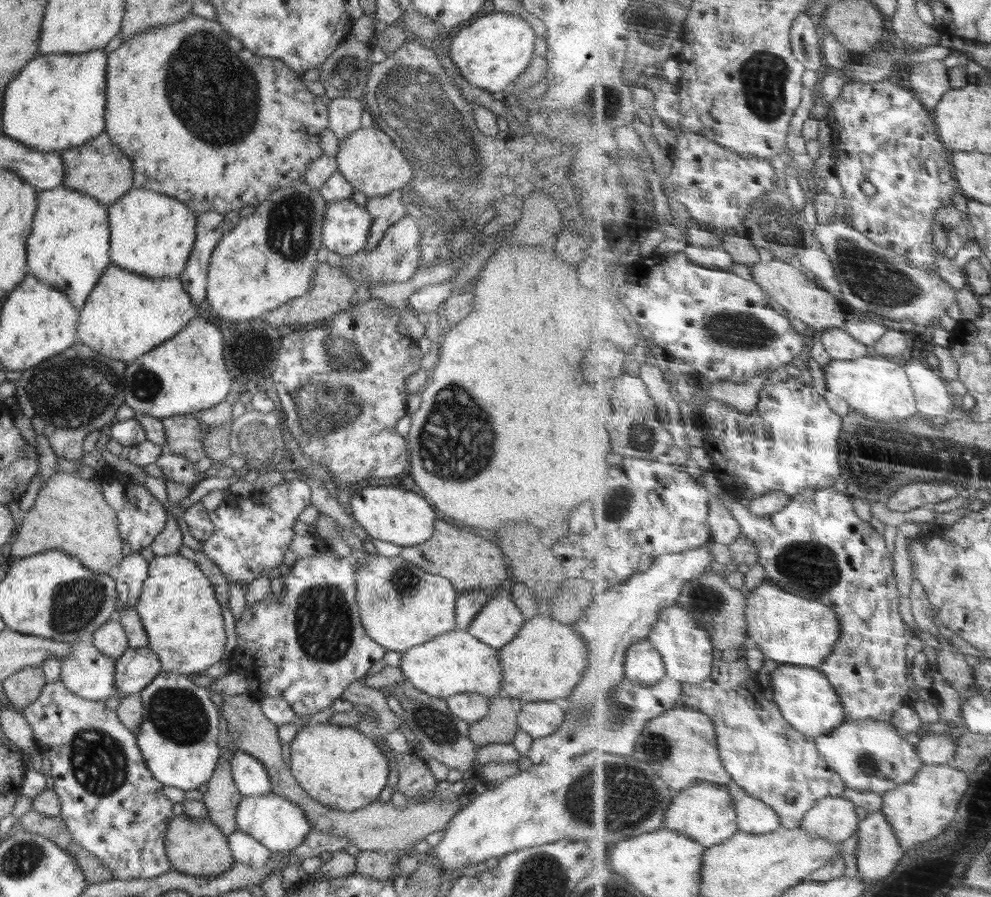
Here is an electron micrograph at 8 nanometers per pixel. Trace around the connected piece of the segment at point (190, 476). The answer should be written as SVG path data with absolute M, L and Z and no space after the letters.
M162 452L155 463L164 473L164 480L171 480L193 489L203 479L201 472L194 470L187 458L172 452Z

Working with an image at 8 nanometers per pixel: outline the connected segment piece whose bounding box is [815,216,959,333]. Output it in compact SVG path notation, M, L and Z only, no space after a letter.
M844 217L832 218L830 223L818 223L815 227L815 237L823 242L824 250L831 256L836 272L842 282L842 301L851 312L875 312L890 319L901 321L911 319L921 333L928 333L933 328L940 328L946 316L953 315L958 298L958 291L948 282L942 280L938 272L924 272L914 268L911 262L893 248L886 248L867 234L856 230Z

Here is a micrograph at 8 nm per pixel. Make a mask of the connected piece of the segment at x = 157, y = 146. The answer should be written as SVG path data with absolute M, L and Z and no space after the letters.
M189 14L180 22L150 27L144 33L123 41L119 48L108 54L108 68L105 71L105 132L132 161L133 187L155 190L170 198L175 198L183 202L196 215L210 210L225 215L228 212L239 212L244 206L257 207L275 190L290 188L305 180L310 164L323 155L319 142L322 131L329 129L327 106L318 99L318 96L308 90L298 74L288 69L284 62L254 55L214 19L206 20L206 18Z

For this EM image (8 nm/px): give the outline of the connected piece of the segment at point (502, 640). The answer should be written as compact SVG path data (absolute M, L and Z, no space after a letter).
M502 592L478 612L467 631L480 642L499 649L516 638L525 621L510 595Z

